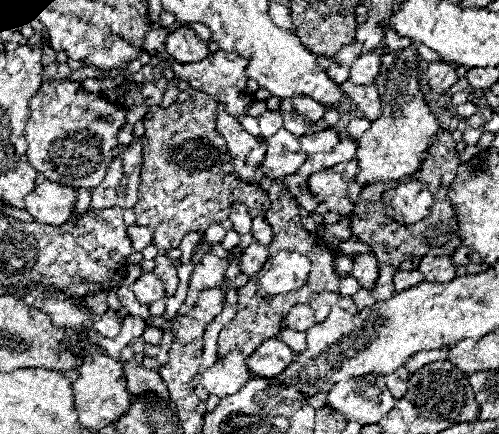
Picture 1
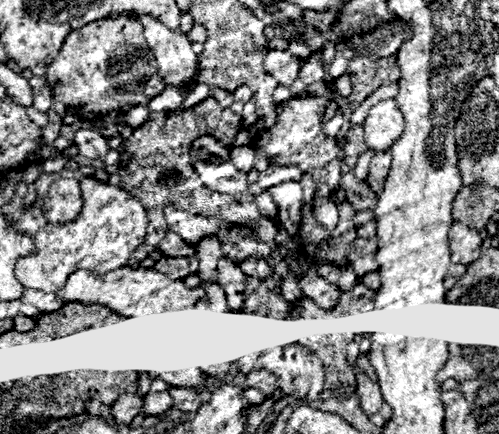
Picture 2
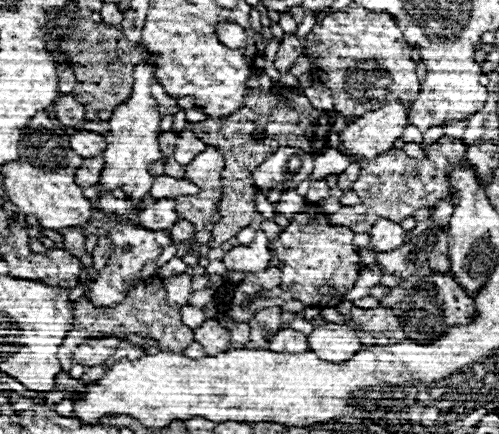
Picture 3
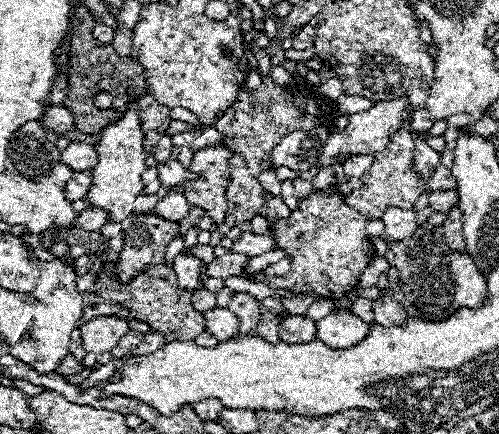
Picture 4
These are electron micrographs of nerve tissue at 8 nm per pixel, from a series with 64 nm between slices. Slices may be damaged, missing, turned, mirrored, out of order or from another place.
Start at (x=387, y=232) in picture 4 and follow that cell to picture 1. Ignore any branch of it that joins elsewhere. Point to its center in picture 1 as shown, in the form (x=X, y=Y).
(x=147, y=288)

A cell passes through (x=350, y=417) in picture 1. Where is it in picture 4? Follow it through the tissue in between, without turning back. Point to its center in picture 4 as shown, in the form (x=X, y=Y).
(x=240, y=422)

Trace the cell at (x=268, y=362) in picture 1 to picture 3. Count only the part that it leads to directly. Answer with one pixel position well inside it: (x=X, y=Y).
(x=288, y=341)

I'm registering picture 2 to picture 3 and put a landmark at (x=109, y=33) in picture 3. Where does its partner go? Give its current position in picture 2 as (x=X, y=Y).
(x=49, y=322)

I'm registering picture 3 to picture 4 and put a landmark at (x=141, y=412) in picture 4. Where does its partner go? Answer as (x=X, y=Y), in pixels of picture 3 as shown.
(x=130, y=426)

